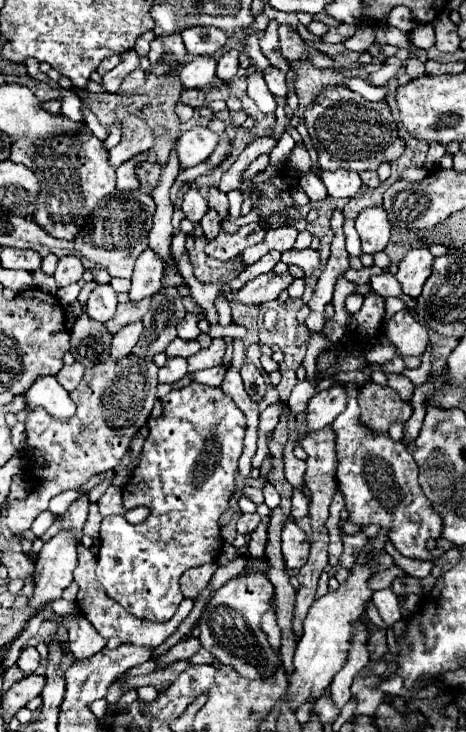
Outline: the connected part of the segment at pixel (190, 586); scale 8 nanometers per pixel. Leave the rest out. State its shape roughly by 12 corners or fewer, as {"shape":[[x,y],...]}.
{"shape":[[218,564],[188,568],[180,578],[182,594],[196,600],[210,584]]}

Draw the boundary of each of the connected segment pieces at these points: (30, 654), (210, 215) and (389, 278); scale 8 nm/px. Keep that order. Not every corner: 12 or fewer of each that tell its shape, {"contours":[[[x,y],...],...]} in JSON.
{"contours":[[[24,646],[18,668],[32,674],[40,664],[34,646]],[[210,208],[200,220],[206,240],[220,230],[220,214]],[[394,274],[372,276],[370,286],[382,298],[404,296]]]}

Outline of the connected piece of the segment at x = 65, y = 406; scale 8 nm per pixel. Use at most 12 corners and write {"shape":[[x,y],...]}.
{"shape":[[56,376],[36,378],[22,396],[28,414],[44,408],[58,422],[76,414],[76,404]]}

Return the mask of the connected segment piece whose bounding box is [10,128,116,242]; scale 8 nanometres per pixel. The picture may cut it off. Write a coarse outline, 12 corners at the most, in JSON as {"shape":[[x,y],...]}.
{"shape":[[88,128],[76,140],[16,140],[38,176],[32,218],[72,242],[116,188]]}

